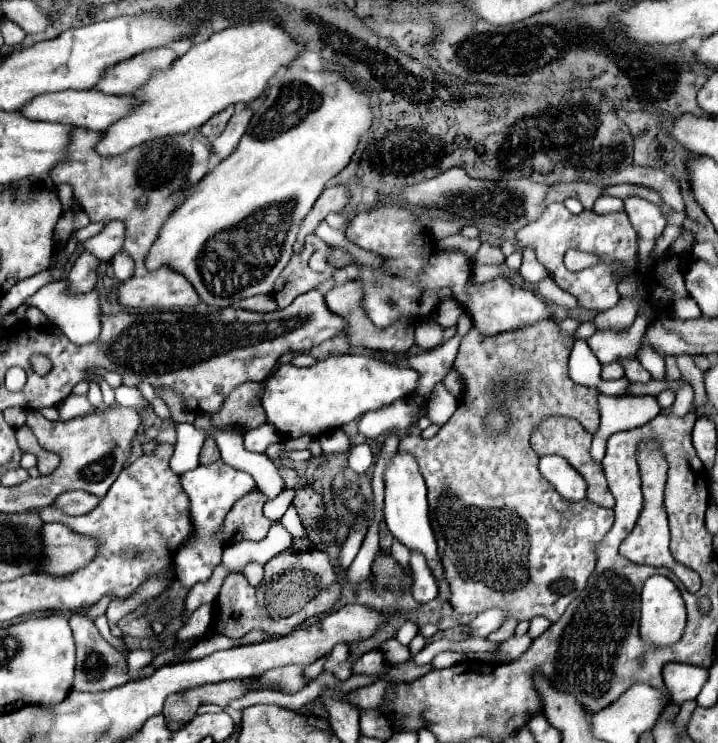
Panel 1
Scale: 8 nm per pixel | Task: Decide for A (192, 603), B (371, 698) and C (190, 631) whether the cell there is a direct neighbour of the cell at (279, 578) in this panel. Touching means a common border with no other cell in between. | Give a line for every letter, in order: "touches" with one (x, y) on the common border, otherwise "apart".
A: touches (220, 588)
B: apart
C: touches (214, 614)

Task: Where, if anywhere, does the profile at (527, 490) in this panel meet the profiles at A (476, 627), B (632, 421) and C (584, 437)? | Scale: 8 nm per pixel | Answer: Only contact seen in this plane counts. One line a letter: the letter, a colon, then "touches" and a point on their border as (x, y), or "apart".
A: touches (490, 609)
B: touches (599, 413)
C: touches (551, 416)

